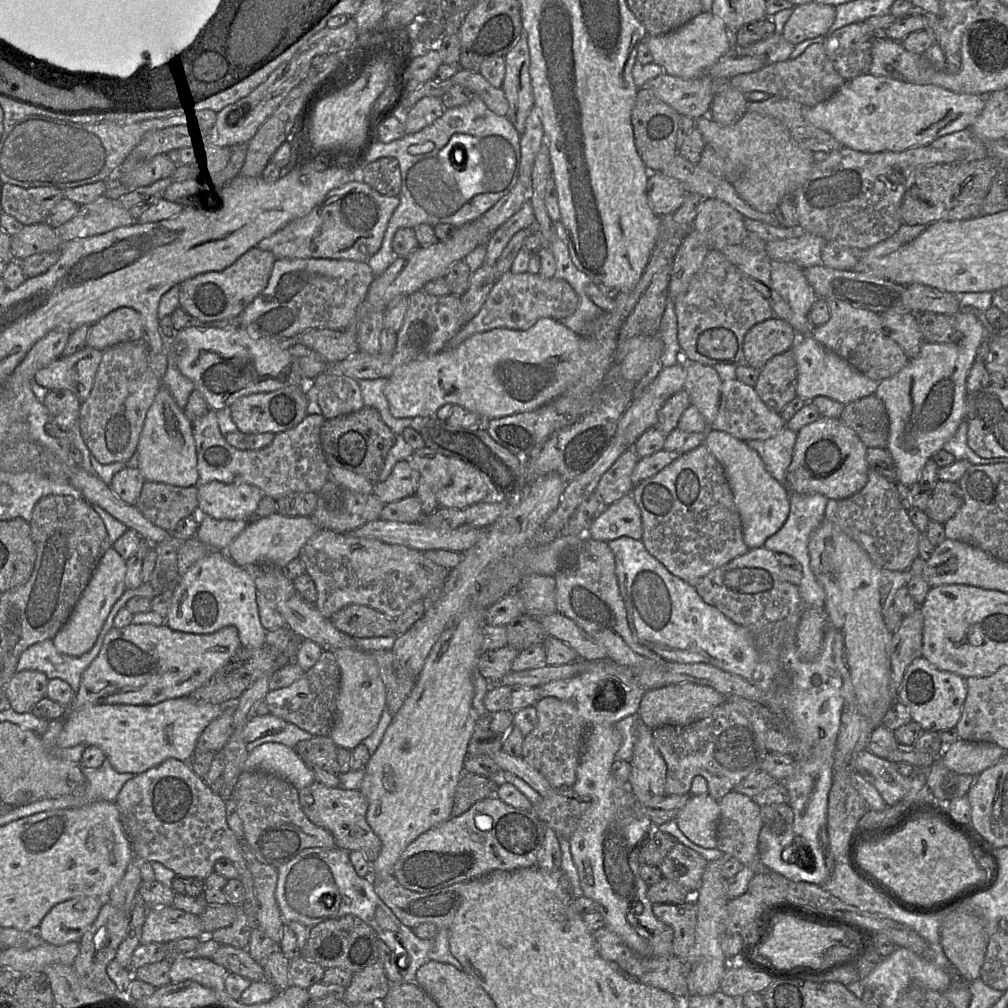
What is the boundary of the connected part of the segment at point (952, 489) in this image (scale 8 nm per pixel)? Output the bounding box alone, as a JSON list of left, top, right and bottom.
[925,480,963,524]

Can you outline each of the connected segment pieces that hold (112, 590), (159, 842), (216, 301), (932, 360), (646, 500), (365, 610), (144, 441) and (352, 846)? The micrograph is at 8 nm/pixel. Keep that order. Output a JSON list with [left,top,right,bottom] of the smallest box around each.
[[52,547,126,657],[115,758,258,928],[179,247,276,321],[874,310,991,487],[631,443,749,586],[330,604,395,639],[136,387,200,487],[298,781,382,863]]

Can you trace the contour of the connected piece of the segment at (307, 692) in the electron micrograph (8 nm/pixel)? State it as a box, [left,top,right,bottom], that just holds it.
[265,651,340,736]

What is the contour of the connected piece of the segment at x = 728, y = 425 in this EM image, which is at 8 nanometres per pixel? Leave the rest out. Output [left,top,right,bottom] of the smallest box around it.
[709,380,786,441]

